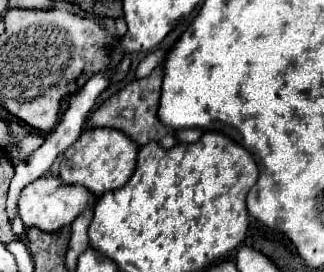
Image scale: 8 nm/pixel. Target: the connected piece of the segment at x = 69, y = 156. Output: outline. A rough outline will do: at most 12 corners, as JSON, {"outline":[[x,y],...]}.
{"outline":[[106,127],[64,151],[60,179],[96,197],[122,187],[138,145]]}

